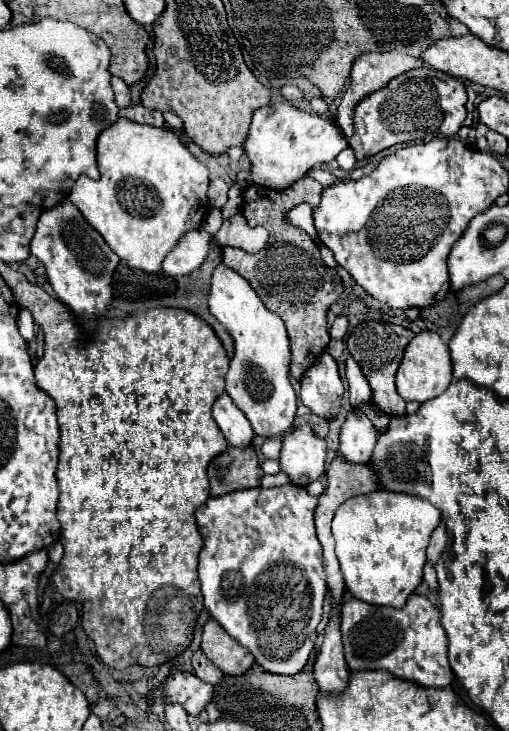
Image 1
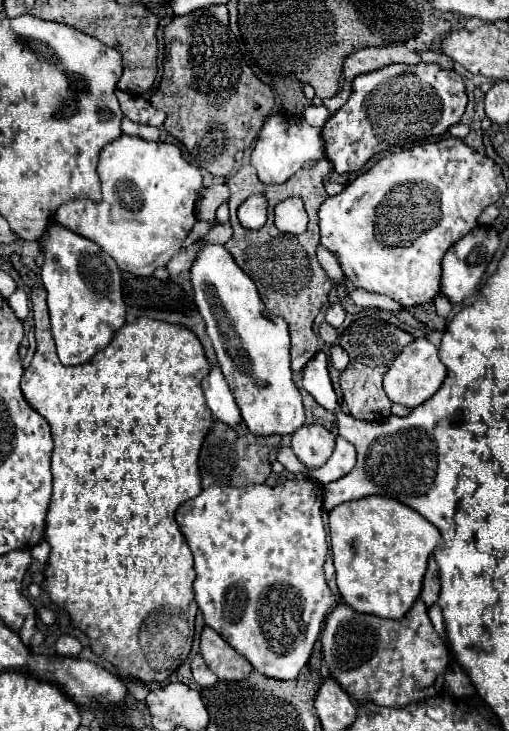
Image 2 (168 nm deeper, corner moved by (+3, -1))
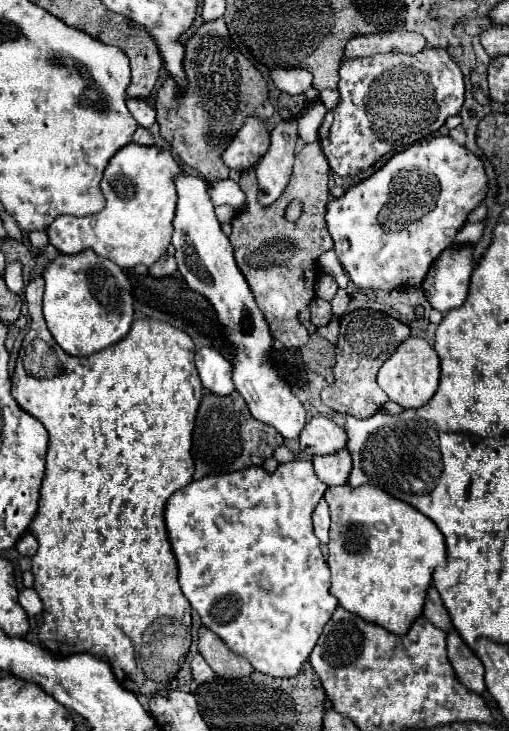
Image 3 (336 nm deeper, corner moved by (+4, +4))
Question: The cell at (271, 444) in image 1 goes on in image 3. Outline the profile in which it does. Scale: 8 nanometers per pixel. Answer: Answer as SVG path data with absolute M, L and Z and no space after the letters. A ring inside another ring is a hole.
M340 450L332 456L314 456L312 458L316 476L326 484L326 486L338 486L346 484L350 470L352 470L352 458L348 450Z

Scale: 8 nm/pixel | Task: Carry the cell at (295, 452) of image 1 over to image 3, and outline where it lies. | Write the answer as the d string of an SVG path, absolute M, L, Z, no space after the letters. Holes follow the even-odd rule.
M324 416L312 418L300 434L300 448L306 456L334 454L346 448L346 442L348 442L346 430Z

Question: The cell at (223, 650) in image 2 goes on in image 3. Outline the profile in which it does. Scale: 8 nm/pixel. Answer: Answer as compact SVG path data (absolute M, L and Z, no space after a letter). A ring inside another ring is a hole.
M204 626L200 628L198 650L204 656L204 660L210 664L210 668L216 672L216 676L220 678L234 680L234 678L248 676L252 672L252 666L248 660L234 654L212 630Z

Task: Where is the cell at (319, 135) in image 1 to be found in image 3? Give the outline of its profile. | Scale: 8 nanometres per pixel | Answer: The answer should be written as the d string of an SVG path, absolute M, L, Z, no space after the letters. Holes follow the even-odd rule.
M280 122L270 134L270 148L266 156L256 164L258 178L258 202L262 206L274 204L292 176L294 144L296 144L296 122Z

